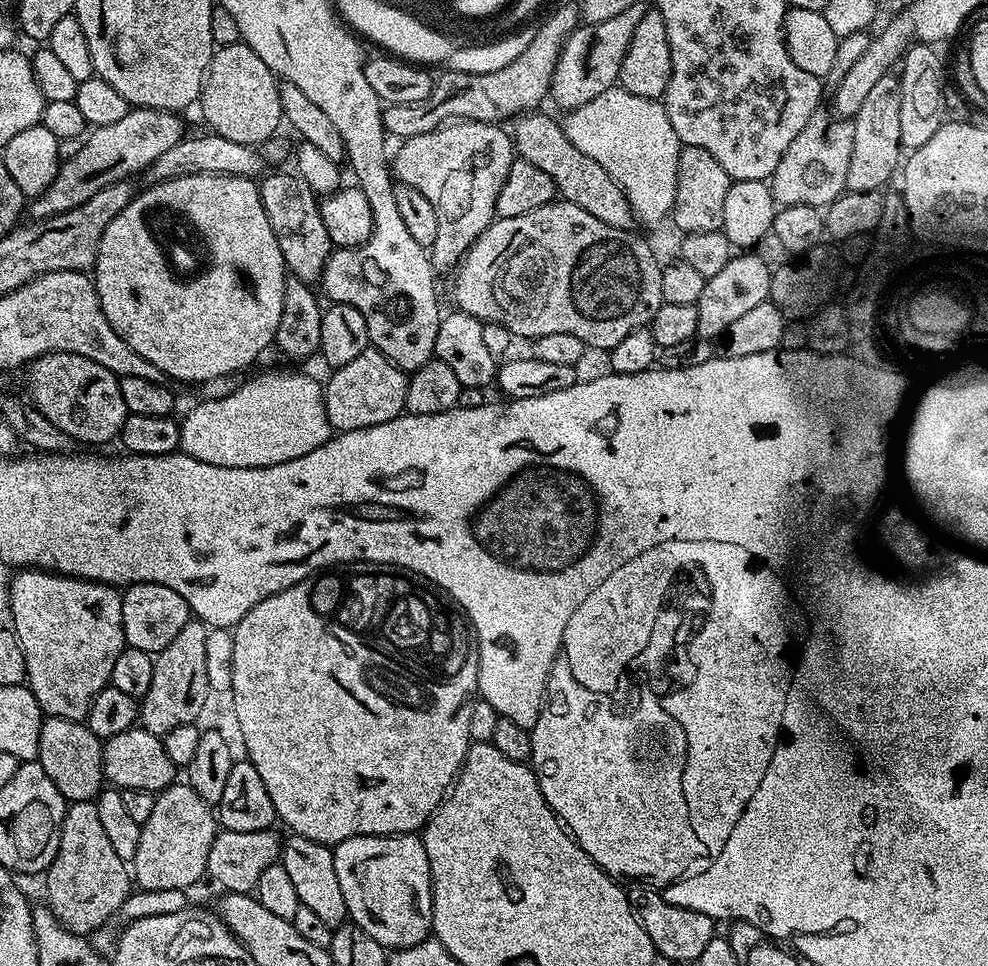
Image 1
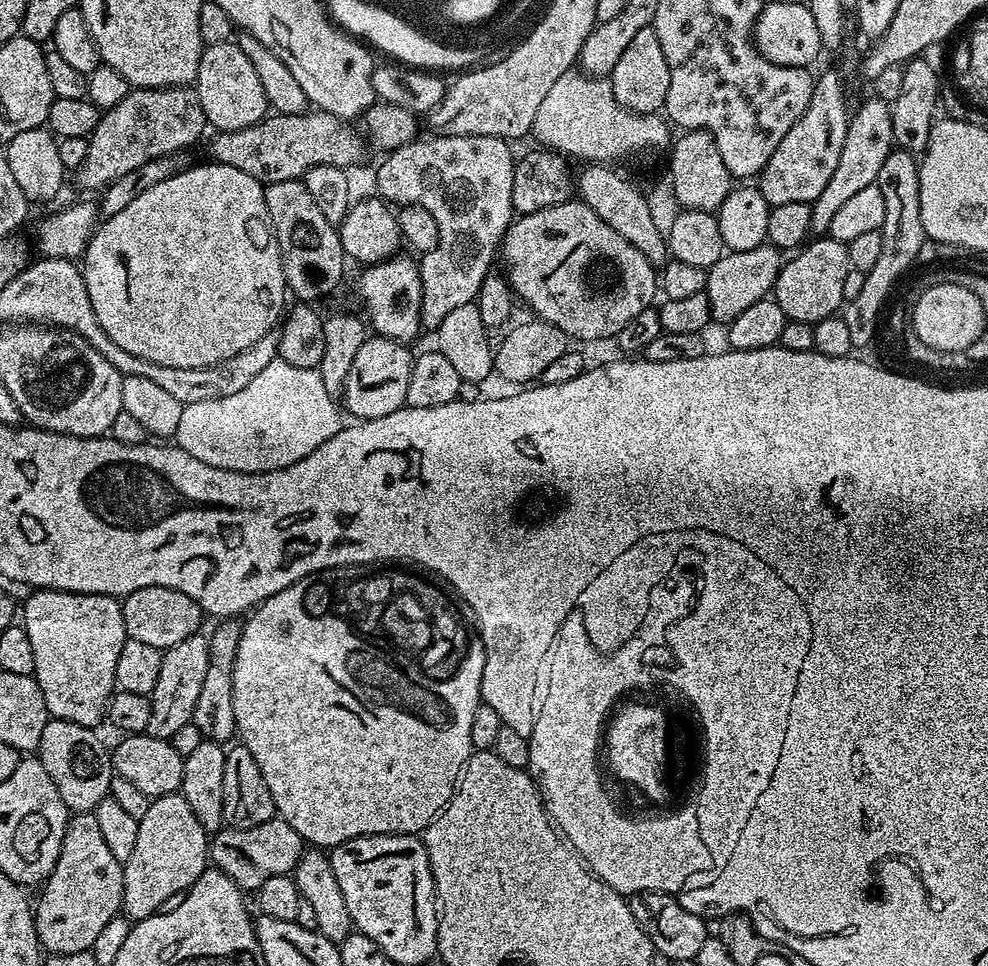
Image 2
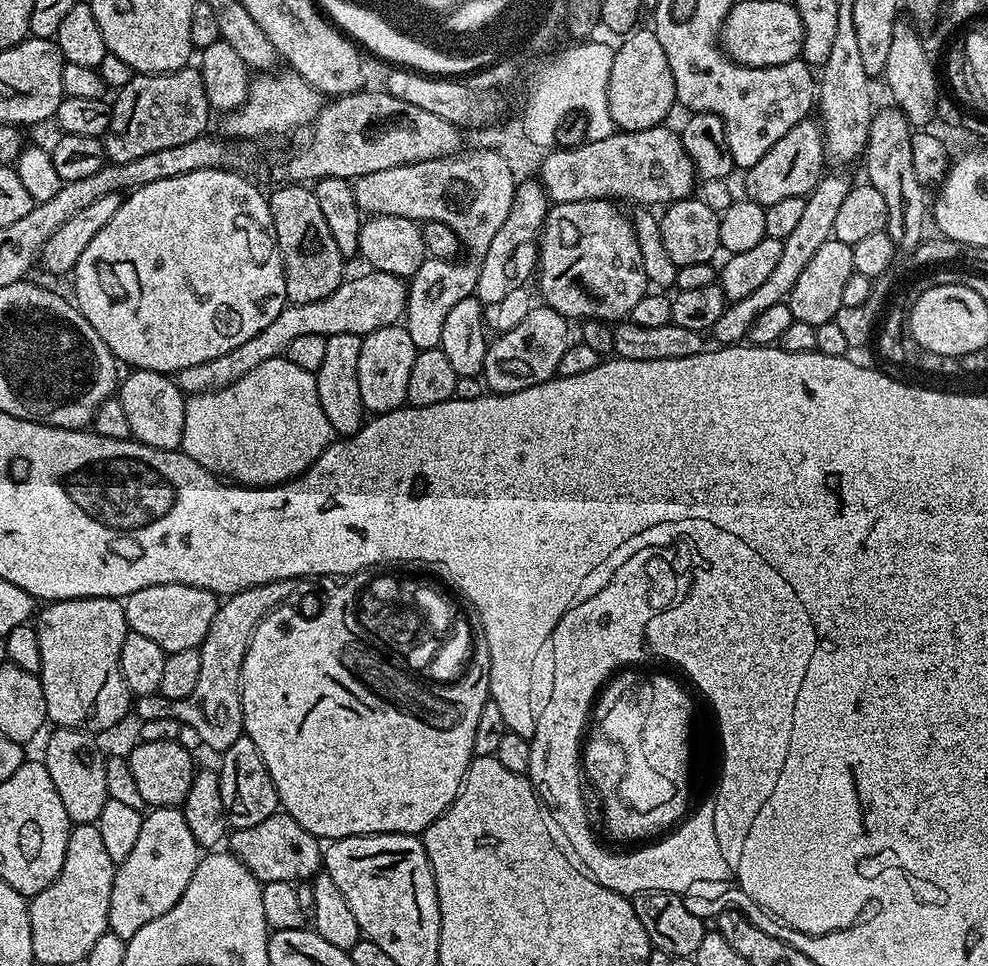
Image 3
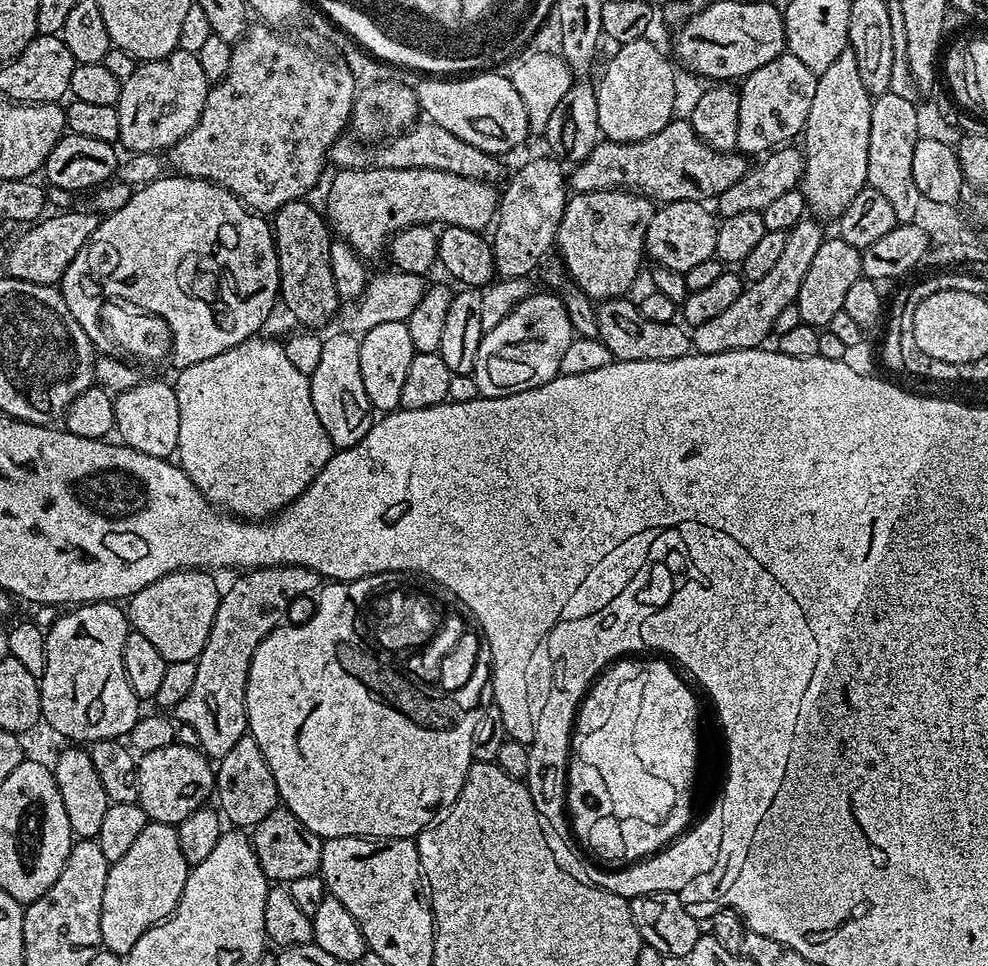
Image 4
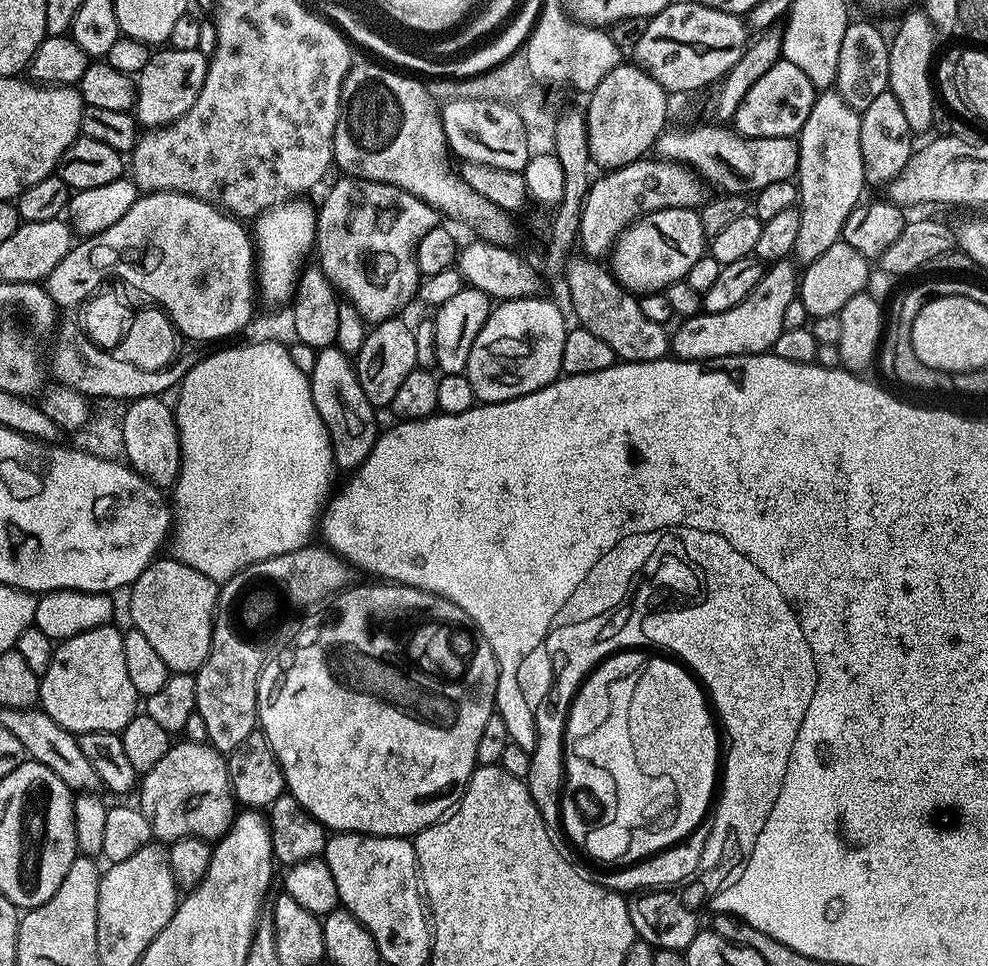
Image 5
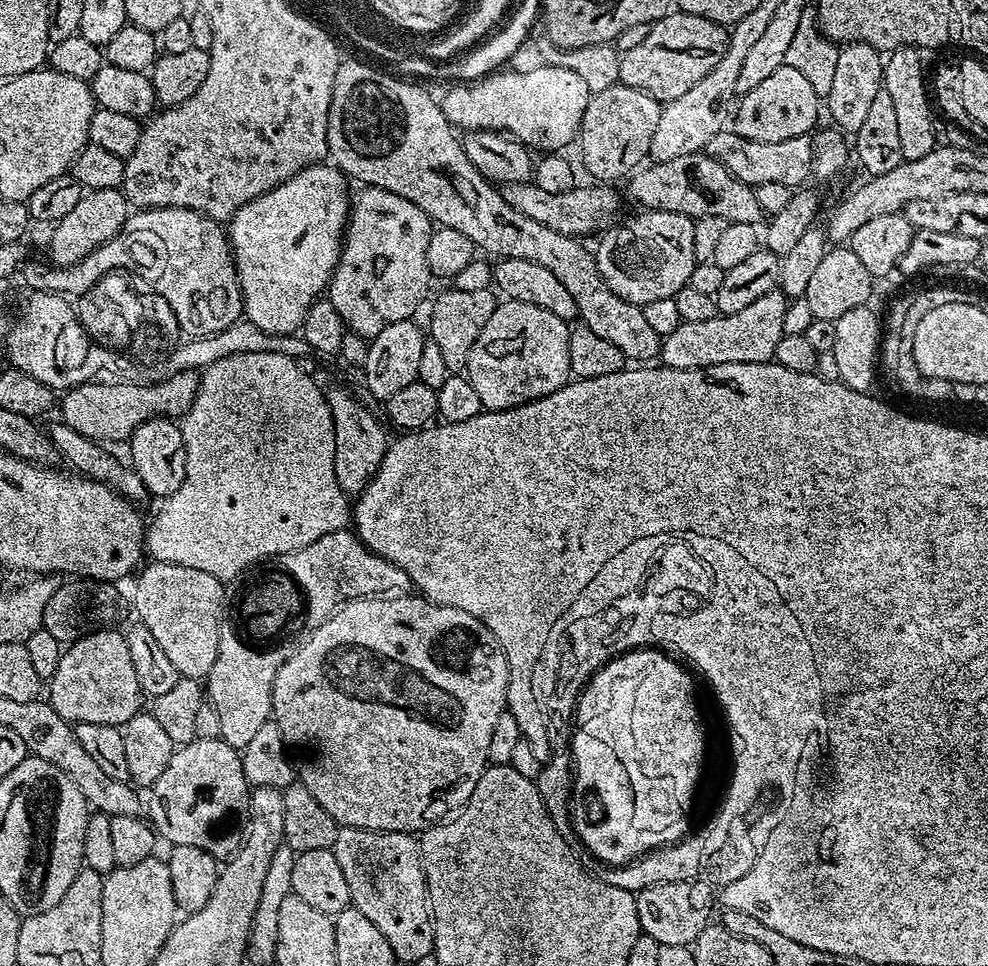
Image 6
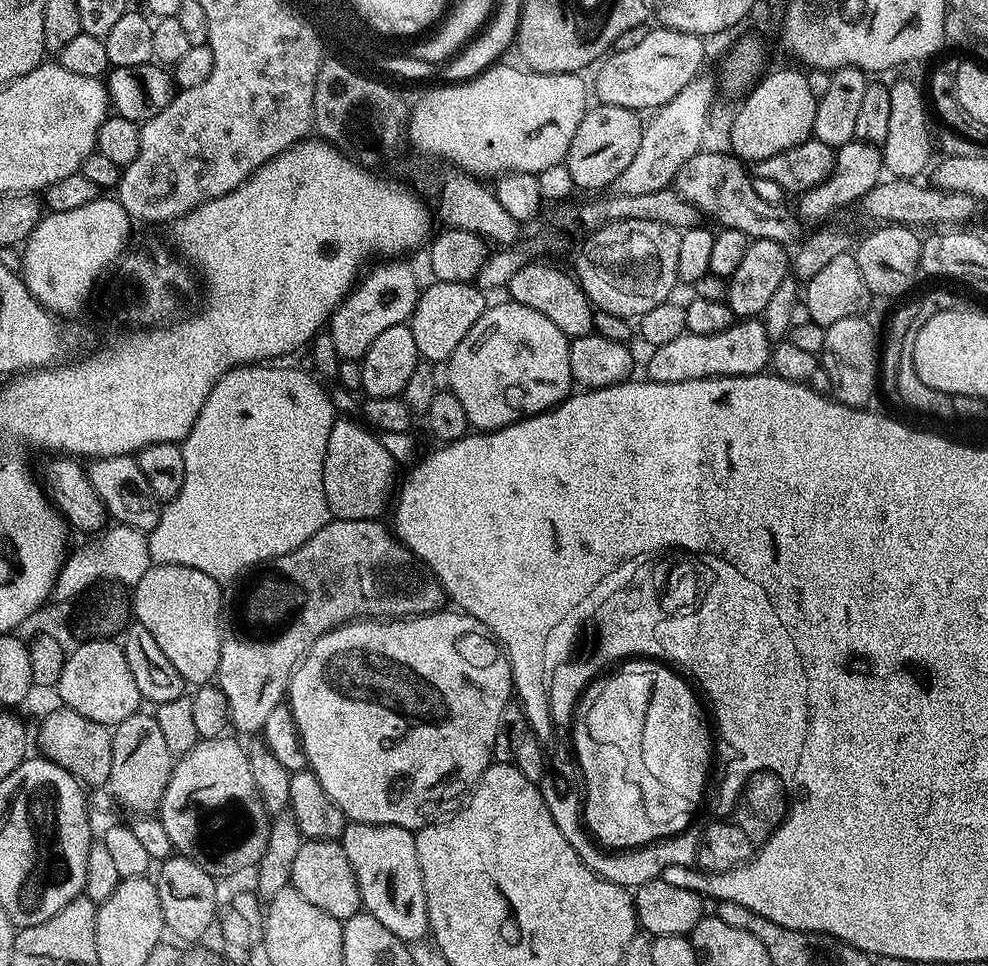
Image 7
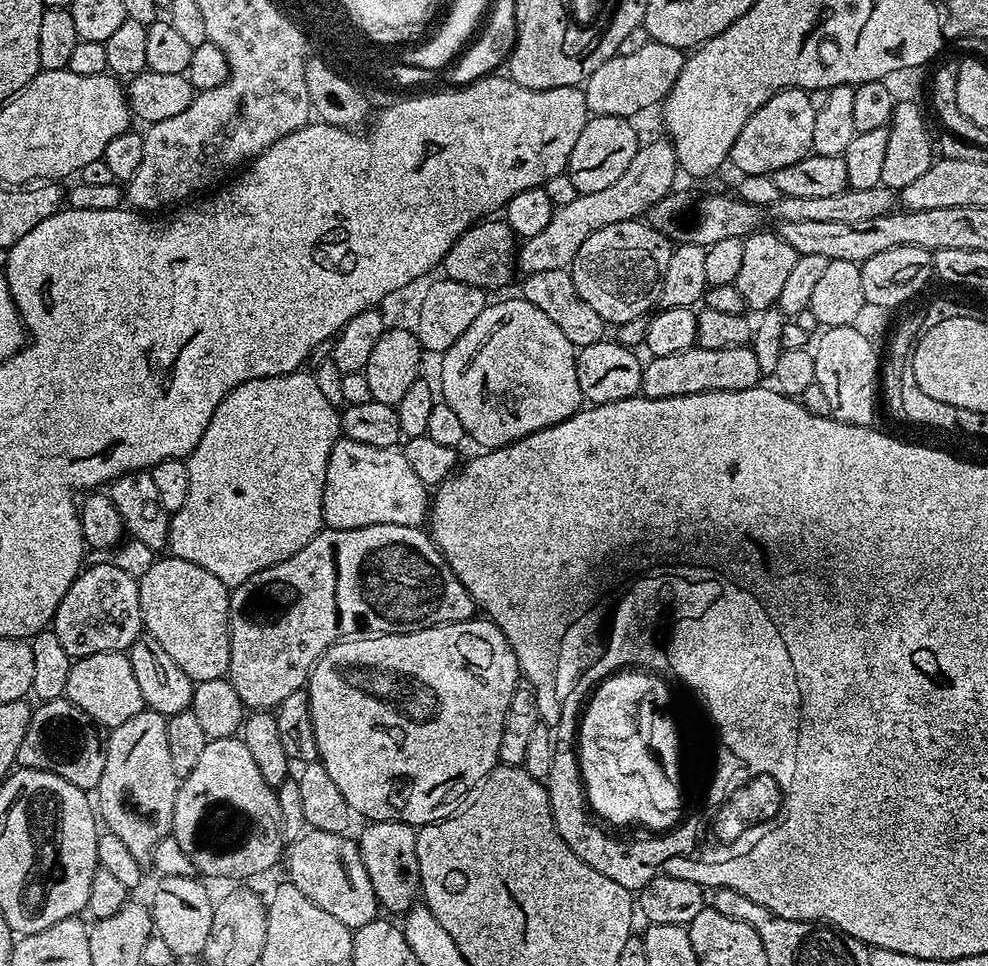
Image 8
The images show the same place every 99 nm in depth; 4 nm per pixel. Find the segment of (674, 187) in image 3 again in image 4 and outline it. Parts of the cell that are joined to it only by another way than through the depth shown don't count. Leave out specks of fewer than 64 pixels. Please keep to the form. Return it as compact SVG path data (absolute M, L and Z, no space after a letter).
M672 119L658 134L633 144L615 144L612 140L597 142L589 157L575 165L570 172L573 193L597 192L622 188L647 196L656 202L672 204L685 199L684 184L705 192L709 198L722 194L750 169L749 157L739 151L716 152L692 129L687 119Z

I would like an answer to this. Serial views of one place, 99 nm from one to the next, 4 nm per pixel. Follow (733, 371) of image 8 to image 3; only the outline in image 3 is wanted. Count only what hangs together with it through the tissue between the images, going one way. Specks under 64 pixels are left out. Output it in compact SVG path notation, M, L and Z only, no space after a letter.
M825 174L820 177L815 190L804 197L806 206L794 226L794 231L790 233L790 238L784 240L782 255L778 258L778 263L774 265L770 278L766 278L766 282L762 282L762 286L758 286L758 290L754 290L754 294L729 303L725 307L722 318L718 318L718 322L714 322L714 326L710 329L710 336L716 339L715 343L717 345L739 345L749 335L753 322L764 310L787 301L794 282L798 282L798 277L802 275L804 267L810 263L810 258L814 258L814 253L826 241L833 239L834 218L837 216L840 207L842 207L842 202L846 199L849 187L850 180L847 180L844 176Z

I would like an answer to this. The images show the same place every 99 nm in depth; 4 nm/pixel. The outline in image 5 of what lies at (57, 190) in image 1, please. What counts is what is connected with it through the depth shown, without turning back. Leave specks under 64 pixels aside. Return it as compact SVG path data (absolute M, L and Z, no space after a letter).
M171 46L151 53L146 66L135 77L136 100L134 103L134 119L141 129L157 130L174 124L198 98L202 90L202 82L206 82L209 57L194 50L178 50Z

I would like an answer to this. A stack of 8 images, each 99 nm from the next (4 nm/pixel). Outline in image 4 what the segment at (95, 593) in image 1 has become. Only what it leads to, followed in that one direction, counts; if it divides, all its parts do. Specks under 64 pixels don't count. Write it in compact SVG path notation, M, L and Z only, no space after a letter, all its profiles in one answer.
M85 602L65 612L68 613L59 615L46 632L46 670L38 677L43 723L49 724L57 737L65 736L68 742L127 737L142 715L142 704L126 678L126 666L122 662L122 650L130 631L125 609L116 602Z

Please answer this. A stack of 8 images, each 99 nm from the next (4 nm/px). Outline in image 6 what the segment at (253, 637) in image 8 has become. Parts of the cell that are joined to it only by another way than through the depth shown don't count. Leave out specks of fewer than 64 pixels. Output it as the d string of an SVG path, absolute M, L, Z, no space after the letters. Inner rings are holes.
M352 530L326 534L318 538L318 542L302 546L302 550L288 552L285 556L279 557L278 564L281 564L285 568L283 571L296 581L306 605L309 625L312 626L323 624L332 617L332 613L341 607L342 601L362 600L371 597L373 593L383 593L380 591L398 576L392 563L383 556L373 556L372 551ZM228 622L221 623L218 658L214 658L214 666L206 677L206 696L214 710L218 710L222 739L231 748L242 750L250 738L254 738L254 733L269 723L272 716L272 683L286 656L280 650L243 648L236 637L237 629L233 628Z

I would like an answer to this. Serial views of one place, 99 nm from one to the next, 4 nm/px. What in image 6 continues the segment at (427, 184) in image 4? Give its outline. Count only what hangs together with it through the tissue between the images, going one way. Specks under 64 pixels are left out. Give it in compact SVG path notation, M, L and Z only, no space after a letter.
M363 187L359 189L360 192L353 195L349 205L349 216L348 223L345 225L345 234L342 238L341 249L340 249L340 261L336 264L336 269L332 271L332 278L328 282L326 289L326 299L331 302L334 306L334 310L341 314L347 313L349 316L352 315L352 321L347 321L346 328L349 333L355 333L359 337L371 338L373 336L379 336L387 333L388 327L391 324L400 324L403 320L408 320L416 311L420 308L420 303L424 300L424 295L428 292L428 280L430 281L430 273L428 270L428 263L426 262L425 250L426 246L429 245L429 238L434 230L432 221L427 214L421 210L420 207L416 206L414 202L408 201L404 197L399 197L398 194L391 193L390 190L374 188L374 187Z

